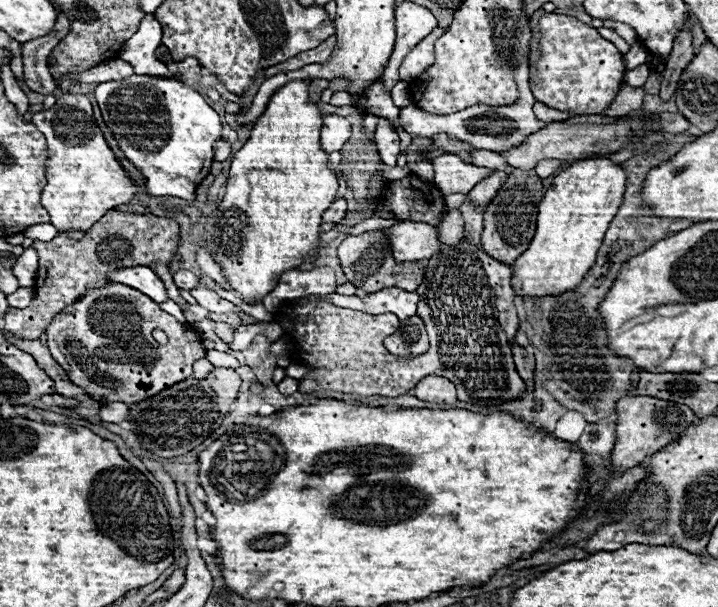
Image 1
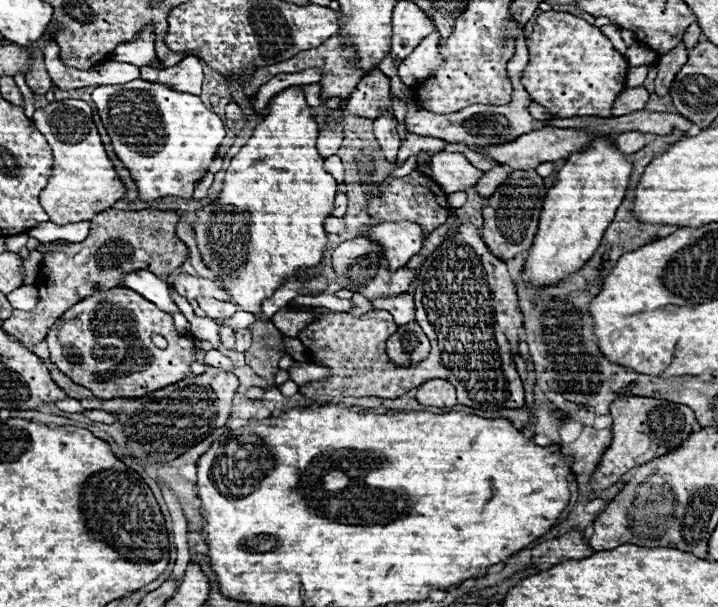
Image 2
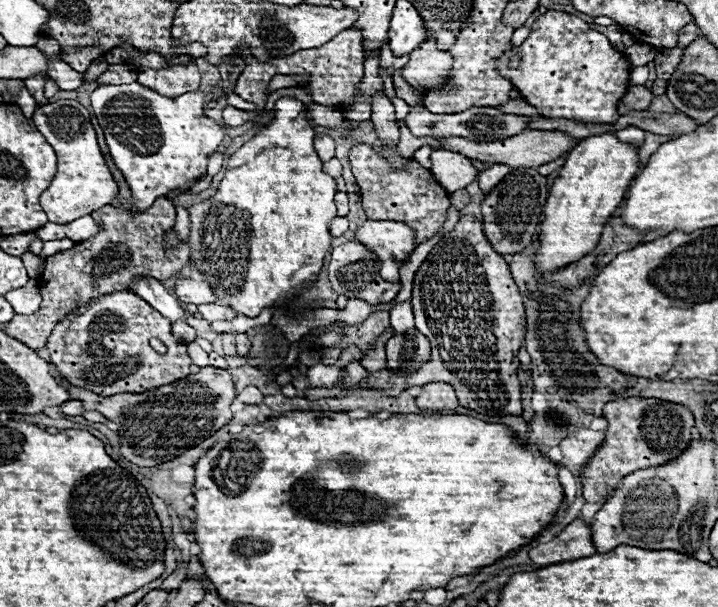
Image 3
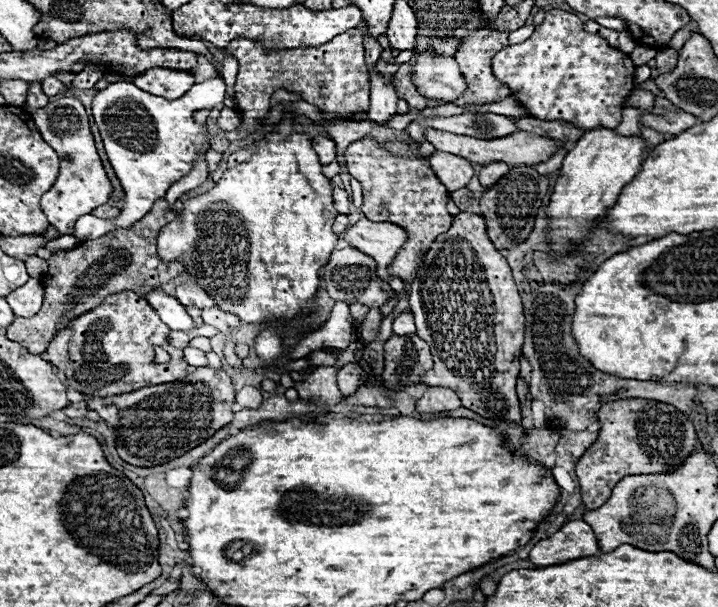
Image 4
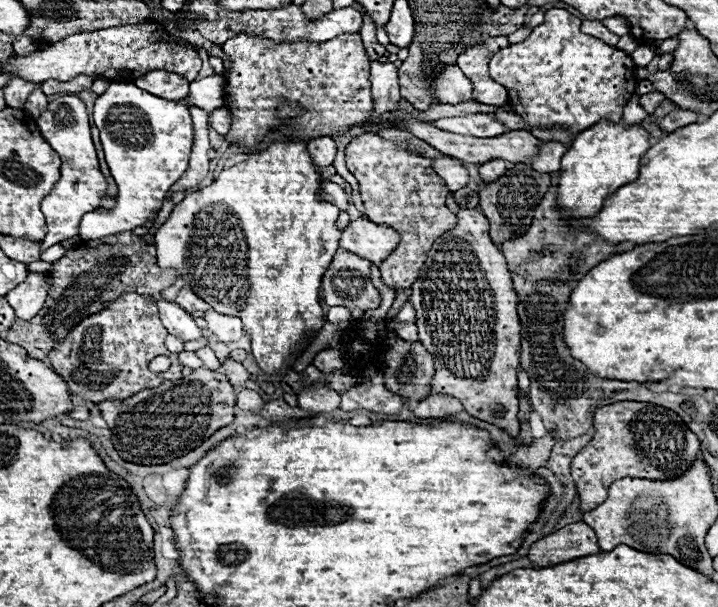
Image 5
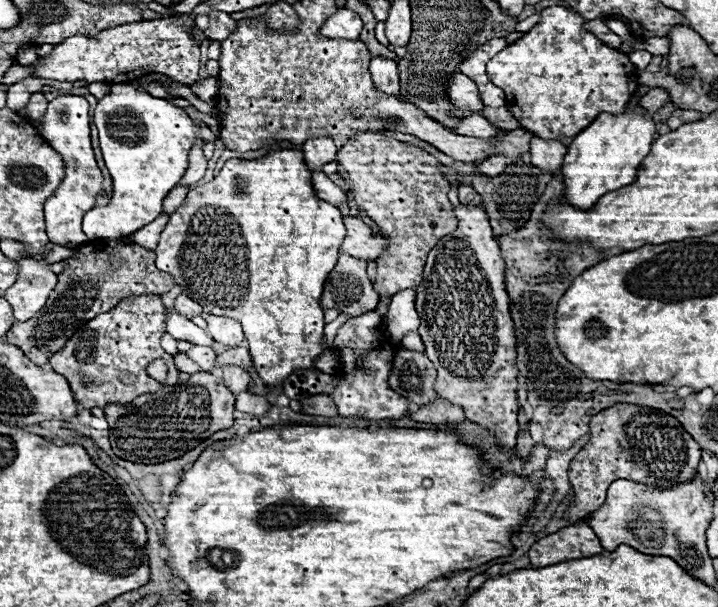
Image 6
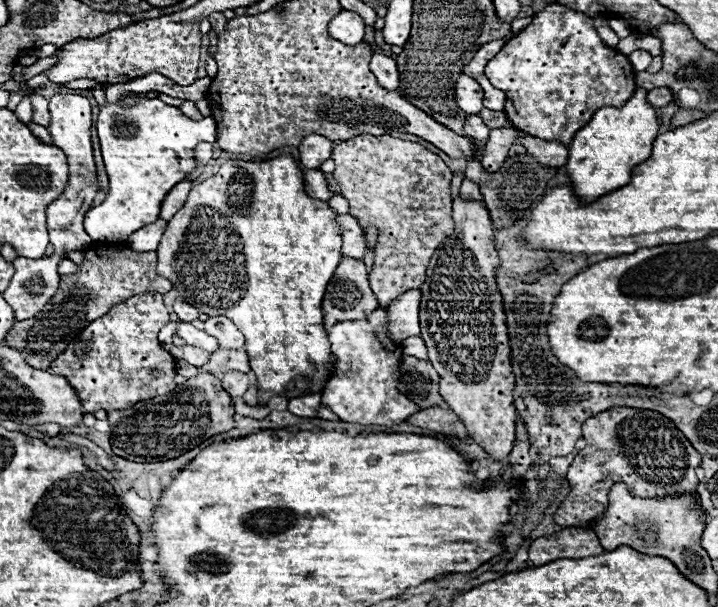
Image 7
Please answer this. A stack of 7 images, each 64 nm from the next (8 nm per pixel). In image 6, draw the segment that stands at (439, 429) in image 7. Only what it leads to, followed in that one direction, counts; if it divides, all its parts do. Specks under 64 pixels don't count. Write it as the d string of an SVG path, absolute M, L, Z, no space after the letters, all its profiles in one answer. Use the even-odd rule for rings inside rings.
M436 398L430 404L422 404L414 414L410 414L410 418L418 422L432 422L432 424L456 424L462 422L464 410L456 404L450 404L444 398Z

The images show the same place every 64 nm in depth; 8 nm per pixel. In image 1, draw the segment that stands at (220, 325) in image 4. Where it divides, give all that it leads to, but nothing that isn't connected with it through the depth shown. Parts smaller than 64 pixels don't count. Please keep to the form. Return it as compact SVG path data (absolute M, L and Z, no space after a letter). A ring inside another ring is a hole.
M200 282L196 288L192 288L192 296L196 298L196 302L198 302L200 306L204 306L204 308L210 310L210 312L216 312L216 314L238 312L238 308L236 308L232 302L220 298L214 290L210 290L210 288L208 288L206 284L202 284L202 282Z

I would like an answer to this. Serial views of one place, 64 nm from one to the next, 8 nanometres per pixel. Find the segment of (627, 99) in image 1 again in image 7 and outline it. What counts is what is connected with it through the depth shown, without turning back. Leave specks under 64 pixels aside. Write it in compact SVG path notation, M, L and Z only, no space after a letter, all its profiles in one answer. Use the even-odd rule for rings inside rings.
M654 88L654 90L648 90L646 100L648 104L652 104L652 108L662 108L672 102L672 92L668 88Z

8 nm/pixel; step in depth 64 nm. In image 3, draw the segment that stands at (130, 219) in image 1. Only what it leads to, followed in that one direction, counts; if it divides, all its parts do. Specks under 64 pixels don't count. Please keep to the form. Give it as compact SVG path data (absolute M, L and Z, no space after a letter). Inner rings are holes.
M158 198L152 208L138 214L114 206L102 206L100 210L92 212L92 218L102 224L100 232L94 238L78 242L70 250L62 250L46 258L44 272L40 278L36 278L42 292L40 310L30 316L14 314L14 318L4 324L8 336L20 340L32 350L42 348L52 328L64 320L68 312L76 310L76 306L82 306L102 294L128 290L130 280L144 274L166 282L188 264L190 248L186 244L180 244L176 248L164 246L164 236L170 232L176 220L176 208L168 198Z

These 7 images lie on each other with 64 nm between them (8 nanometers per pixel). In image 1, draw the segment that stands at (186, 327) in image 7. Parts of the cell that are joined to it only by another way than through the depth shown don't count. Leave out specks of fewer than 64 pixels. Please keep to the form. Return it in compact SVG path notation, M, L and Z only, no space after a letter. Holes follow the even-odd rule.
M134 266L134 268L118 268L114 272L108 272L108 278L112 282L120 282L120 284L128 284L132 288L138 288L140 292L144 292L146 296L150 296L152 300L156 300L158 304L168 300L166 296L166 288L162 284L162 280L154 274L152 268L148 266Z

